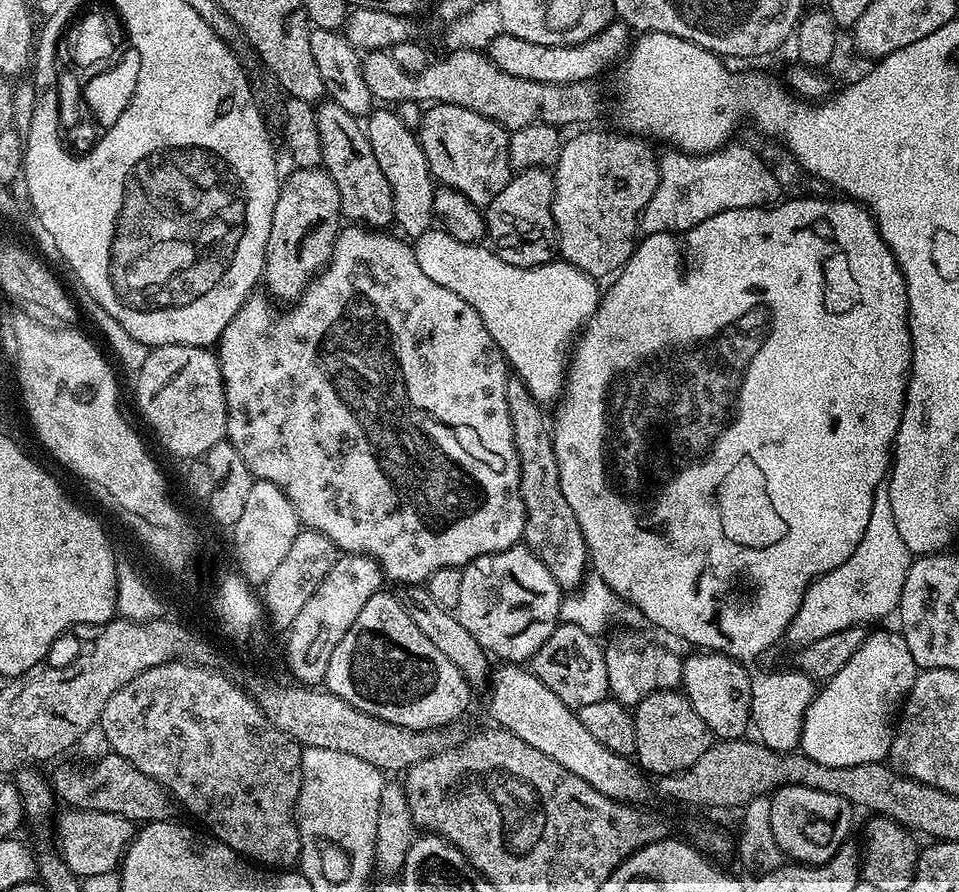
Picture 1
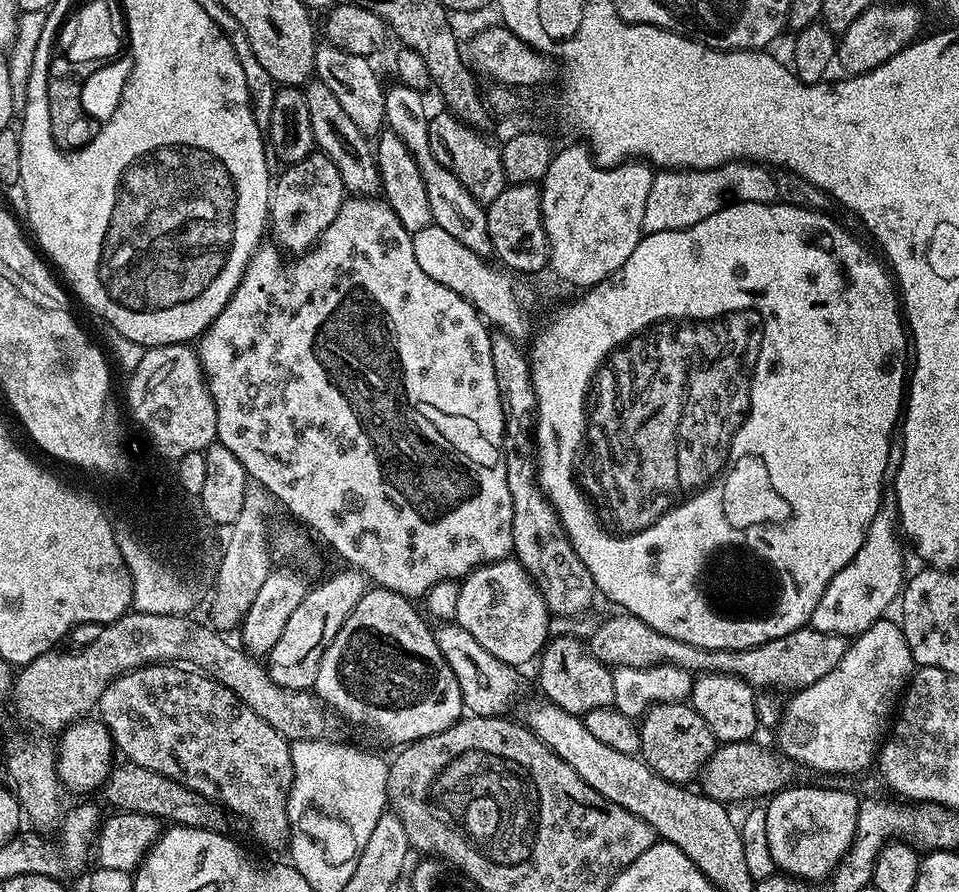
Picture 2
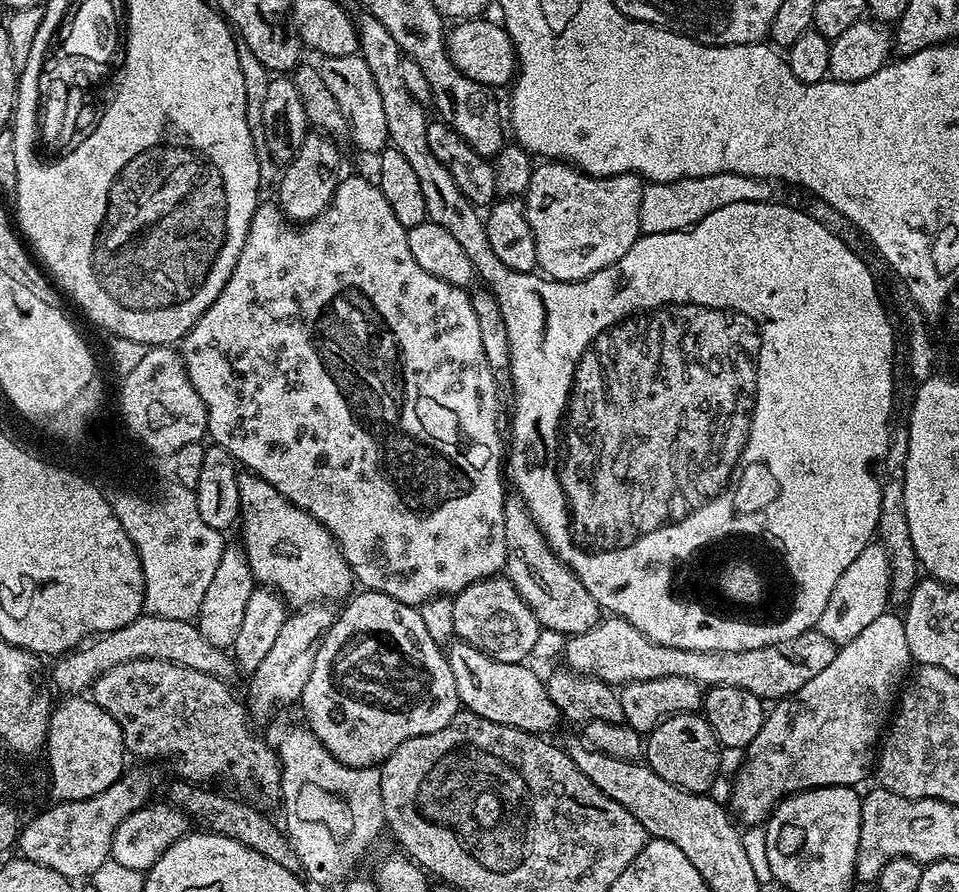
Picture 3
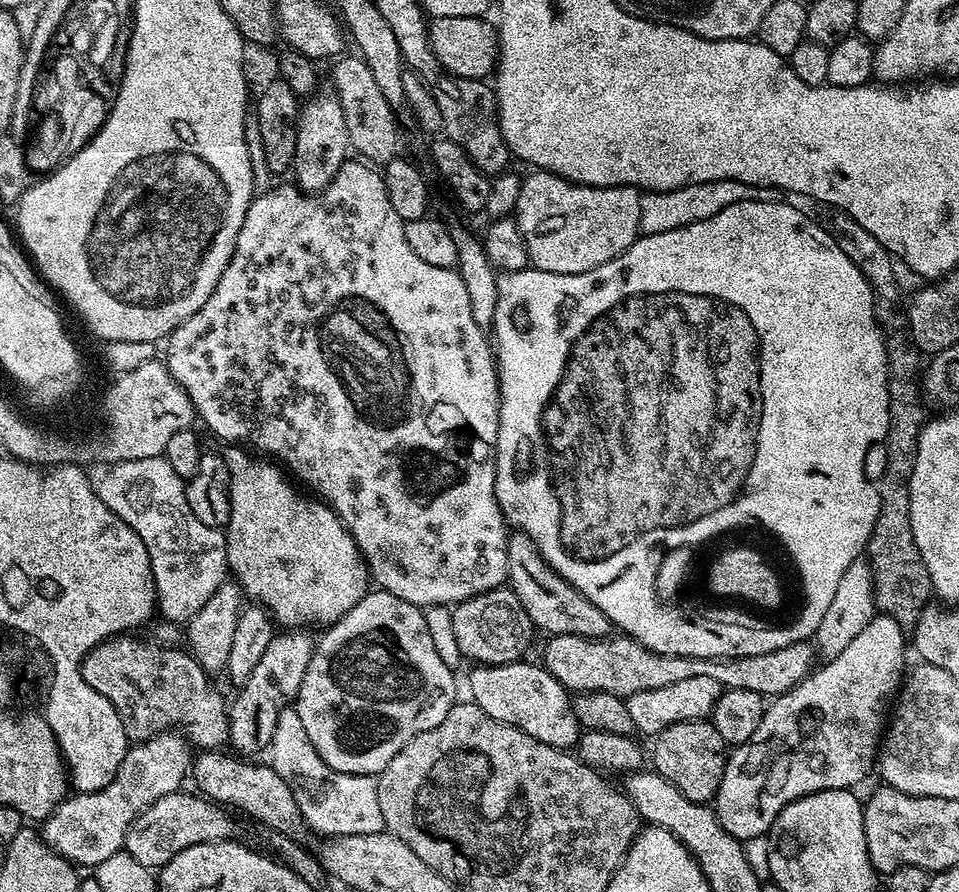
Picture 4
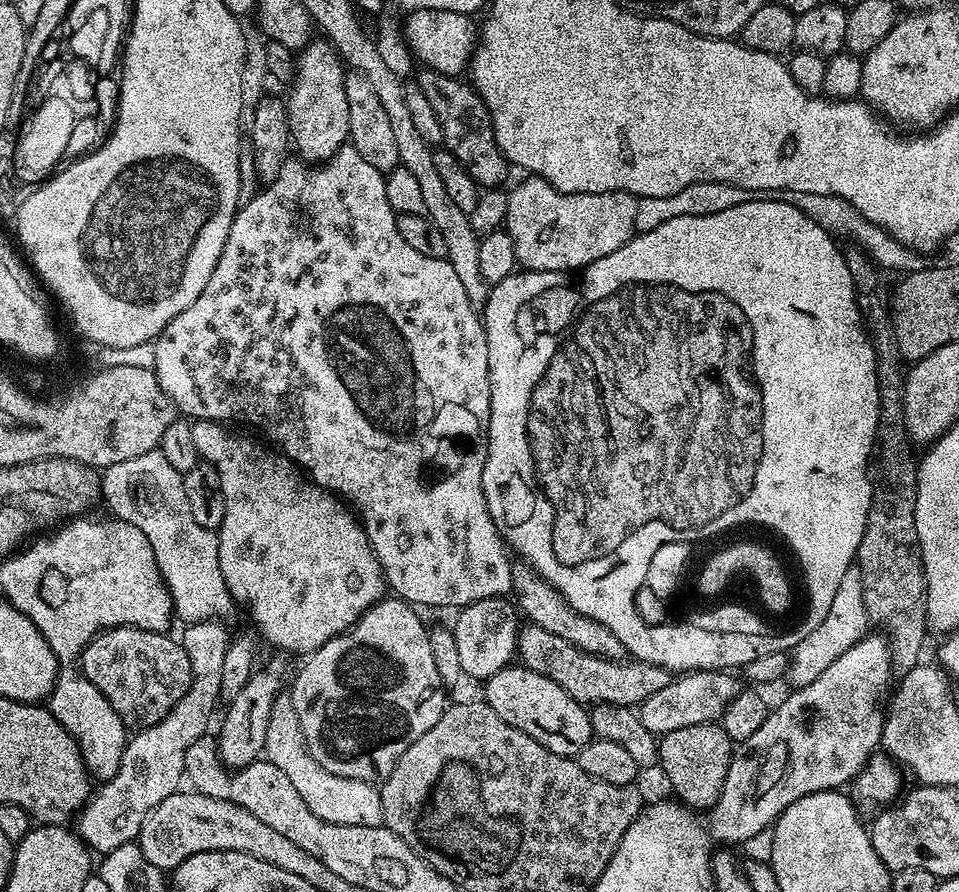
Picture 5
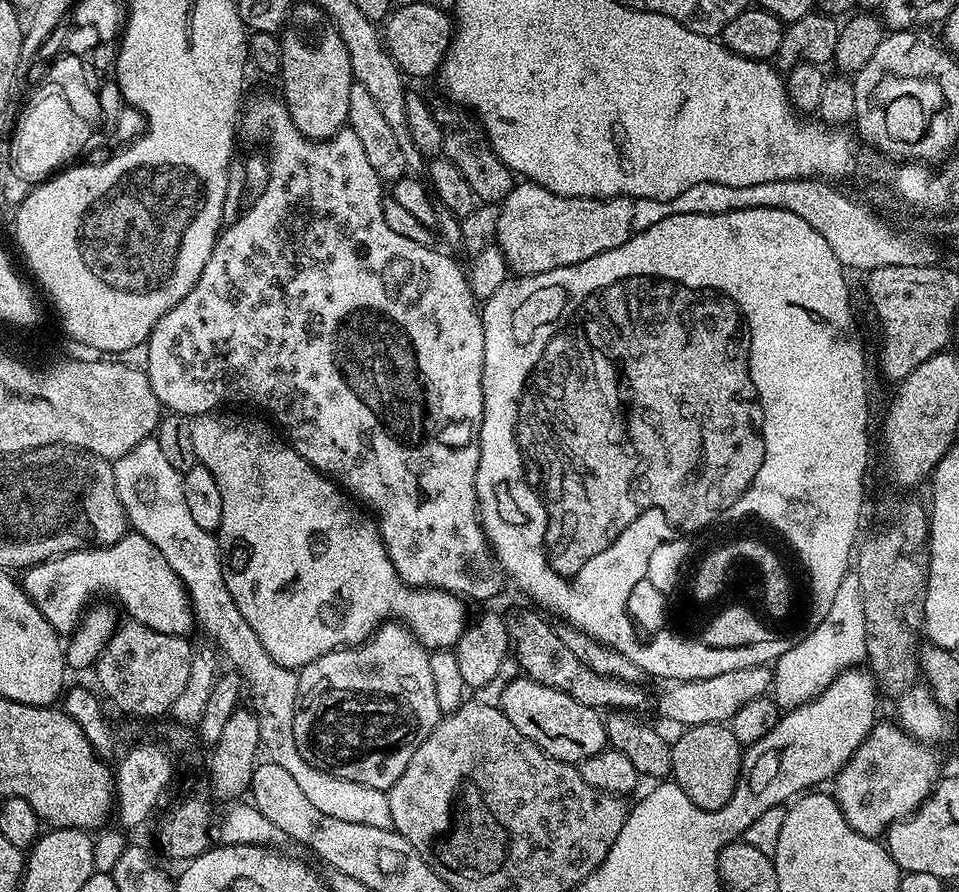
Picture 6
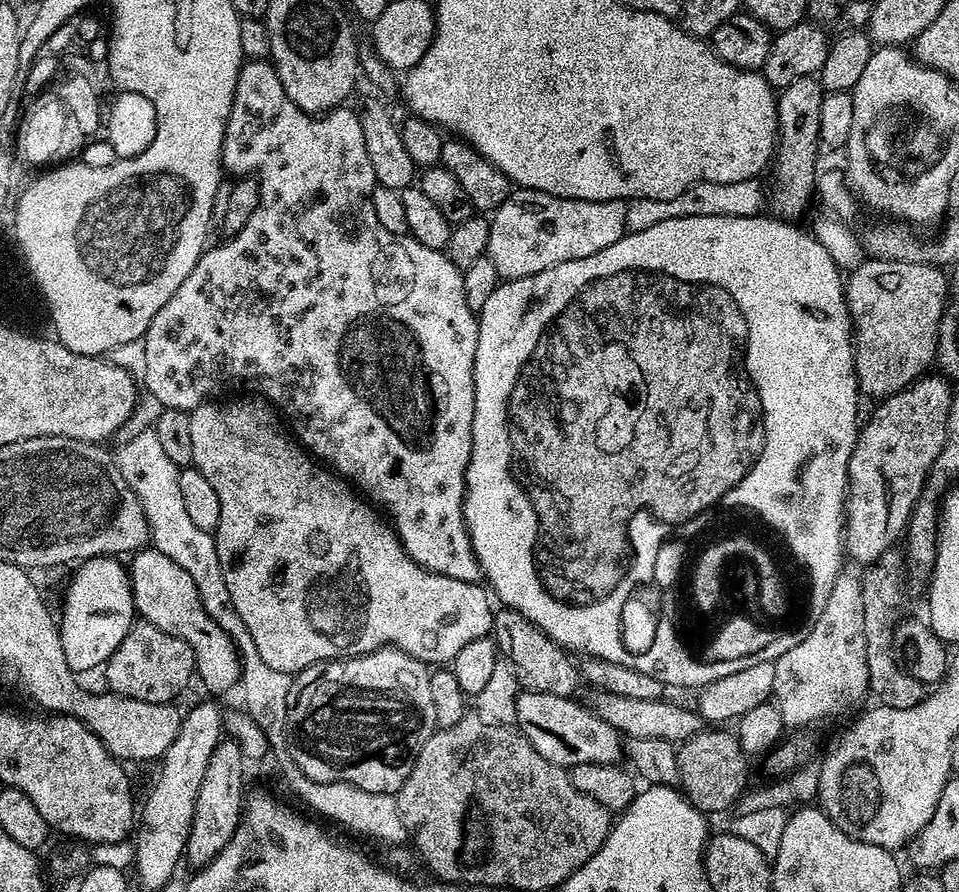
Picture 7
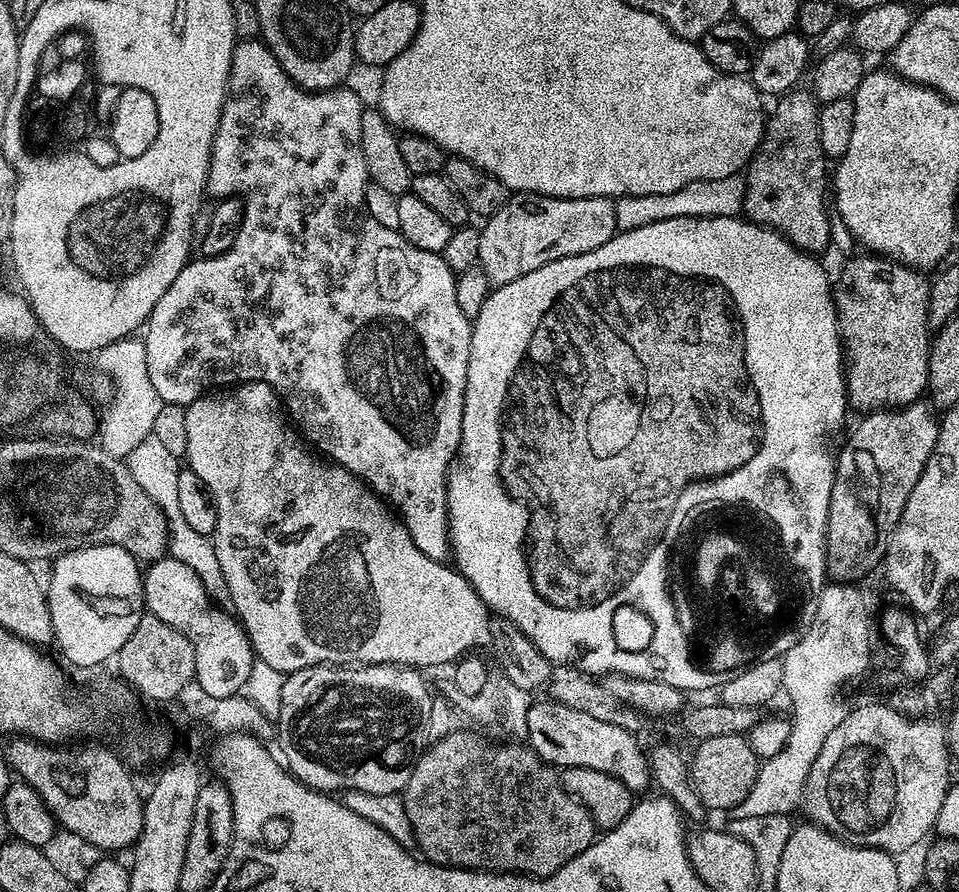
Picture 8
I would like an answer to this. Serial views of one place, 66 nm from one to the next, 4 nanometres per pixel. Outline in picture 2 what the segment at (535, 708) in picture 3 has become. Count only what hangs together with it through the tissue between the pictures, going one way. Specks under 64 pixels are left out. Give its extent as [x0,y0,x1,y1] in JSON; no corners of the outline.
[434,622,520,716]

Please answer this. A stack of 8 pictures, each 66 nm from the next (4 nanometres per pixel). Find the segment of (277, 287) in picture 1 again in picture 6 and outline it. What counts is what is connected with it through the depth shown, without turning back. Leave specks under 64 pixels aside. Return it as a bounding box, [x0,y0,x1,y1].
[278,2,353,140]

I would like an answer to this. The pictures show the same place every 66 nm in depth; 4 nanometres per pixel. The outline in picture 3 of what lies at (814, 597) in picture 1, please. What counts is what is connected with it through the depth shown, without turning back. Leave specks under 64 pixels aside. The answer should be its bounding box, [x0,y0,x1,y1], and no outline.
[818,542,890,646]

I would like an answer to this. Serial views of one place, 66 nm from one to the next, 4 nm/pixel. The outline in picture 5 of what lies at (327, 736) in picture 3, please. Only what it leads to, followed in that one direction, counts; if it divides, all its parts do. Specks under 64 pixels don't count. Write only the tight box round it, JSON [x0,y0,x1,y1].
[290,598,446,782]

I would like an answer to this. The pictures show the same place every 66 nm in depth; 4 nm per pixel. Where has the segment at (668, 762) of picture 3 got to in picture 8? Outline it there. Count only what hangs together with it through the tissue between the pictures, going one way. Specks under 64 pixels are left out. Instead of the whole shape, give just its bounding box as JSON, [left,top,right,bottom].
[690,735,761,814]

